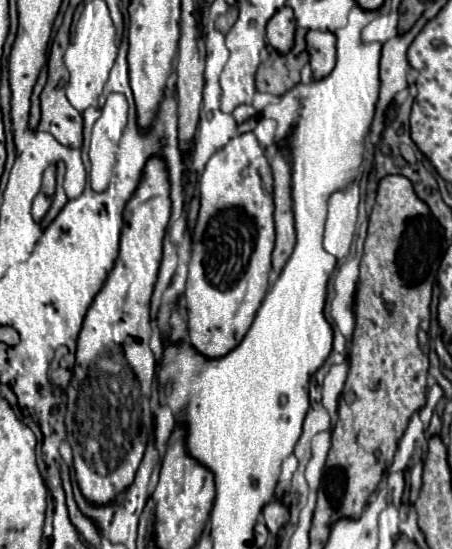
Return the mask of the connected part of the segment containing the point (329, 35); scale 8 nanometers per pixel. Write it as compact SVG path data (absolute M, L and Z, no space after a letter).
M309 30L307 36L307 52L311 58L313 78L323 78L331 68L335 66L335 34L333 32L321 32L321 30Z

